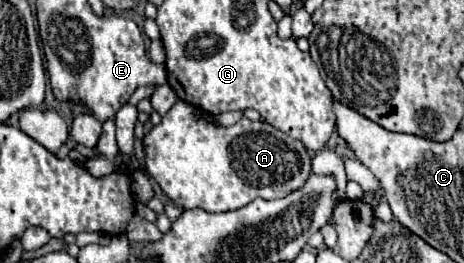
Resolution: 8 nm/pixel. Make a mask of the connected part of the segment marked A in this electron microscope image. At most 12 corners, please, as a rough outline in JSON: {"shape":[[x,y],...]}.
{"shape":[[181,99],[145,133],[147,173],[181,209],[279,199],[311,175],[303,143],[231,127]]}

